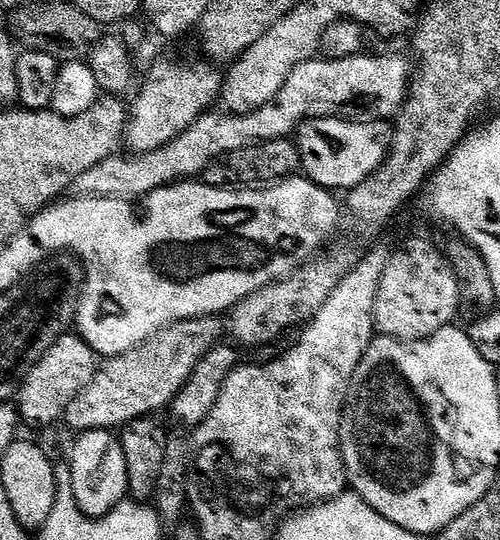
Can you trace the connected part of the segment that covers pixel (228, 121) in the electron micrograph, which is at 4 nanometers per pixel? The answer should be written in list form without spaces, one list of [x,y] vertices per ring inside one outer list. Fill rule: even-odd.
[[[366,57],[315,59],[305,61],[280,87],[272,101],[251,113],[206,111],[186,131],[166,146],[142,156],[115,155],[98,161],[76,179],[75,194],[84,197],[120,197],[141,199],[154,189],[183,179],[205,174],[215,161],[237,149],[246,149],[260,141],[289,138],[303,121],[311,117],[340,116],[347,119],[361,115],[366,119],[390,119],[401,110],[410,88],[412,65],[402,57]]]

